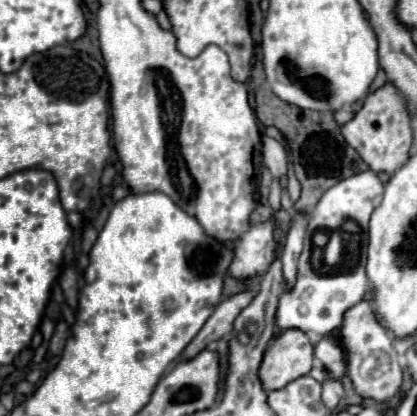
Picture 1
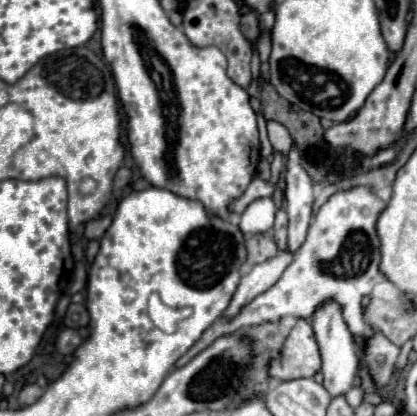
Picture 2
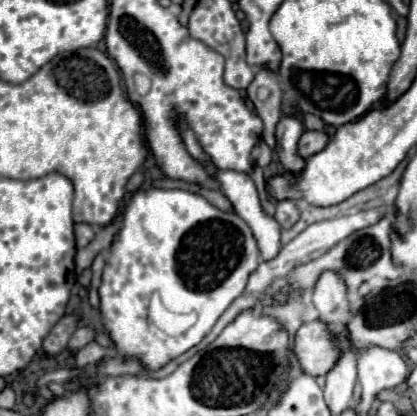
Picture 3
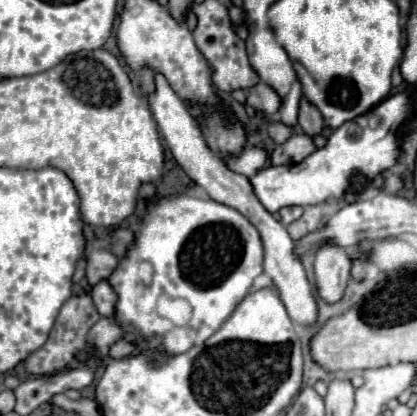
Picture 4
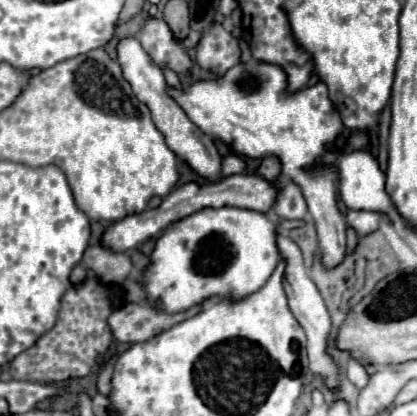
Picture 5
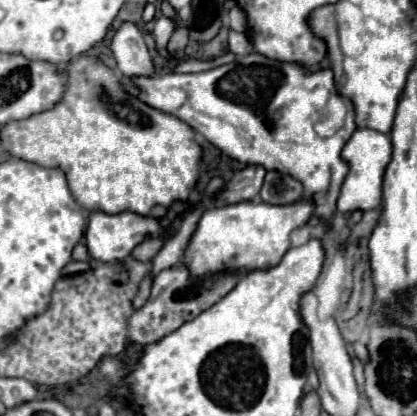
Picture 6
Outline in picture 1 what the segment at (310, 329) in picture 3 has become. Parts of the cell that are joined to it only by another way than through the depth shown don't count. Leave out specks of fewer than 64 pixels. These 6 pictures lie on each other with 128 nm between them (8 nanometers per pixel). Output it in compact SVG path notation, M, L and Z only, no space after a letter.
M298 328L284 330L274 340L274 346L264 354L260 364L260 380L266 390L282 388L284 384L306 376L314 364L314 346L306 332Z

